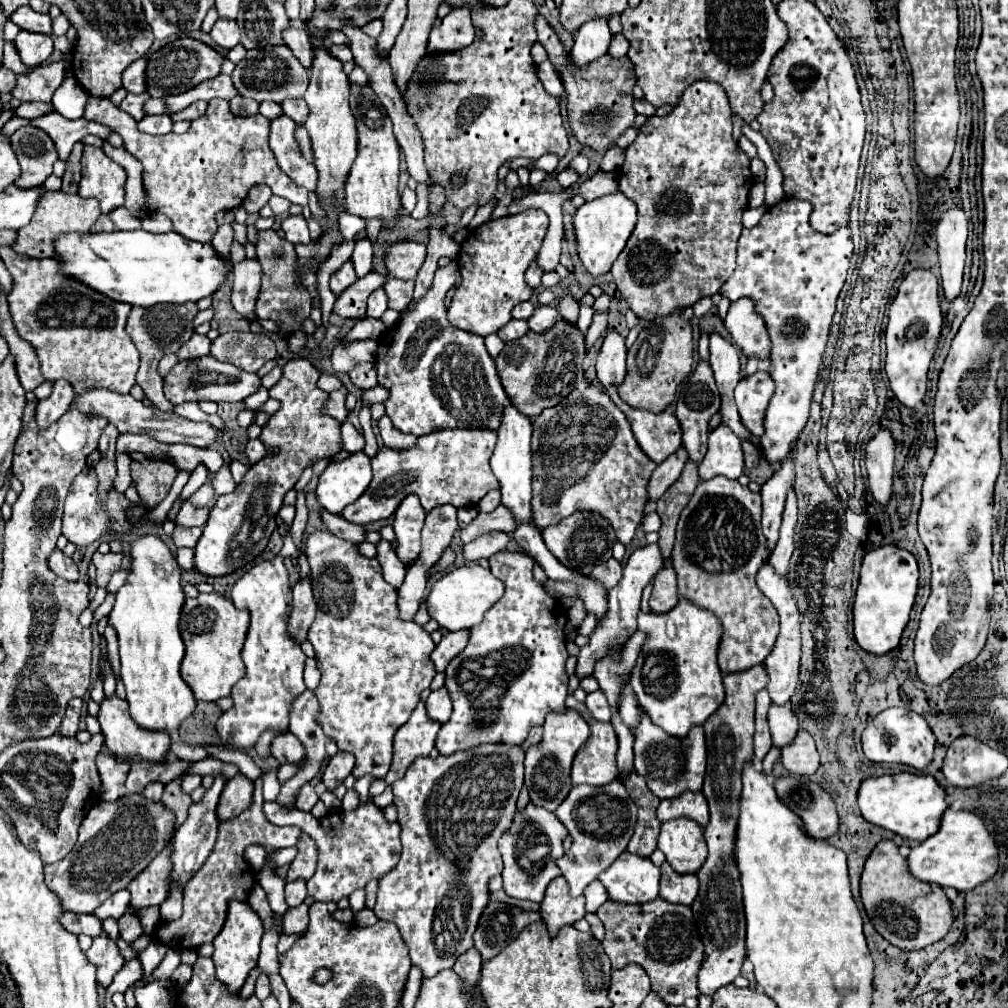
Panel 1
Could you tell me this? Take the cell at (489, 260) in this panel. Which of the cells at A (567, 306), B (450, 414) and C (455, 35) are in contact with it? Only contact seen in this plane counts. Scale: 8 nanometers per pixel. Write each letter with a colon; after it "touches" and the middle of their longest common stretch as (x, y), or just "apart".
A: apart
B: touches (461, 328)
C: apart

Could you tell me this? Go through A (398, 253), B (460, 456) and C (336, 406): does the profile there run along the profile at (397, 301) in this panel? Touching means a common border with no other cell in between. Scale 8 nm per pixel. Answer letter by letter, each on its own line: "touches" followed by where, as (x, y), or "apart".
A: touches (401, 278)
B: apart
C: apart

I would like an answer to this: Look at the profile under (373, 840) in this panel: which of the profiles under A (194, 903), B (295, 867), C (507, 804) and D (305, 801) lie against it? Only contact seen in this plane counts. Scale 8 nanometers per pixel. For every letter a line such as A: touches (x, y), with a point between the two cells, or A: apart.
A: touches (278, 824)
B: touches (317, 852)
C: touches (400, 852)
D: touches (302, 809)

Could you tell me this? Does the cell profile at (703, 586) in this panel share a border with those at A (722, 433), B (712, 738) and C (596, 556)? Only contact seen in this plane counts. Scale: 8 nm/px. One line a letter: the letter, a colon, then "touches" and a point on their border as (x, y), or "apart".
A: touches (720, 475)
B: touches (743, 670)
C: apart

